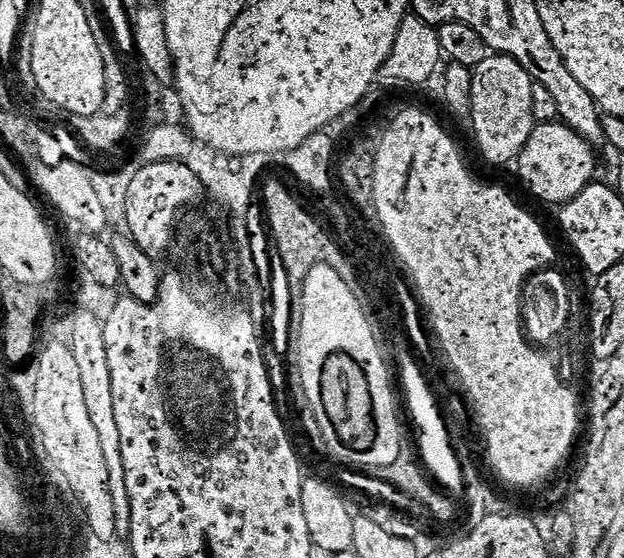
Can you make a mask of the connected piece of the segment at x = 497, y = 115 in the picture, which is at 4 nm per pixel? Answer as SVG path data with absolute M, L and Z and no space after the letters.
M492 53L481 61L481 64L475 66L472 76L472 108L469 125L475 129L475 142L479 145L485 161L492 162L495 166L503 166L506 162L514 163L518 159L537 125L535 90L537 91L536 83L527 67L508 54Z

